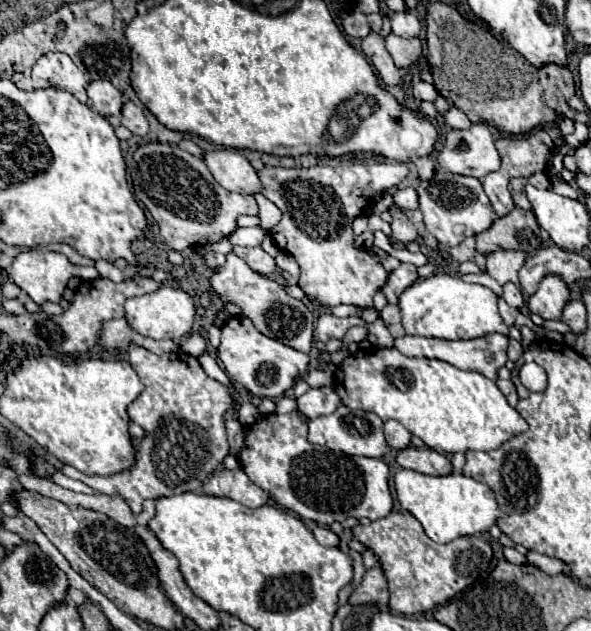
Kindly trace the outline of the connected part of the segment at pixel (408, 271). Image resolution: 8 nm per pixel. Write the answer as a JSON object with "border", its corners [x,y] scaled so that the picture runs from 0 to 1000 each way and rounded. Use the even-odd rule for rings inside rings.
{"border":[[[677,418],[660,437],[657,437],[657,447],[650,453],[650,463],[653,463],[653,472],[660,482],[670,482],[673,479],[673,469],[707,444],[707,434],[704,434],[704,422],[701,418]]]}

